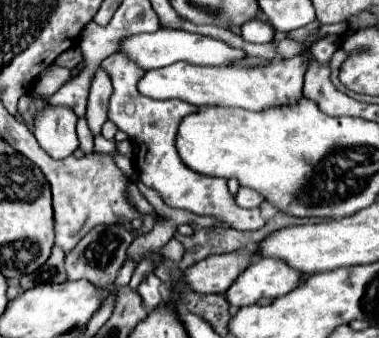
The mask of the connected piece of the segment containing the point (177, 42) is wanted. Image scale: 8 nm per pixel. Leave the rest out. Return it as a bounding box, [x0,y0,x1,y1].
[120,27,246,71]

